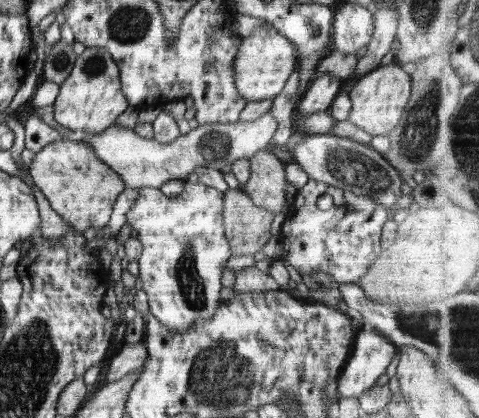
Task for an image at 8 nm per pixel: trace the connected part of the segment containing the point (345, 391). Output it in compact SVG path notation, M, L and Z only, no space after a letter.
M362 329L335 385L338 397L357 398L387 372L398 346L377 331Z

